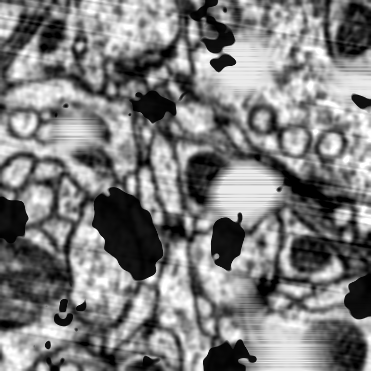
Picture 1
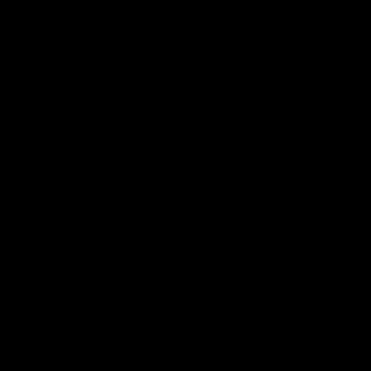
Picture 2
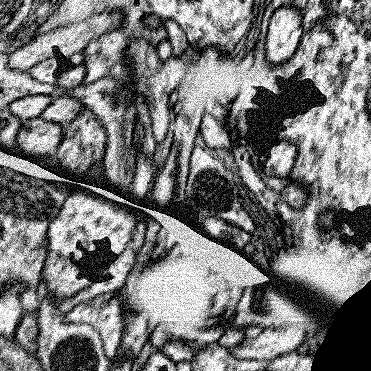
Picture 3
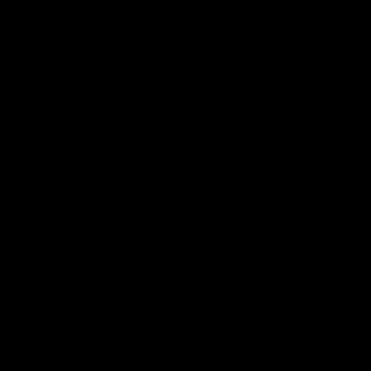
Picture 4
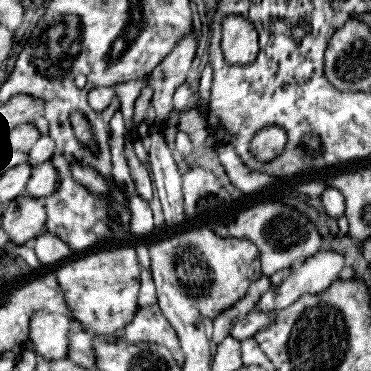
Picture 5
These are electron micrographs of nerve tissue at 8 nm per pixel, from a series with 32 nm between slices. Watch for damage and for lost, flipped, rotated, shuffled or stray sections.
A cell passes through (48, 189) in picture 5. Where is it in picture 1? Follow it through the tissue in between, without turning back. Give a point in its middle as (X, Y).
(49, 171)

